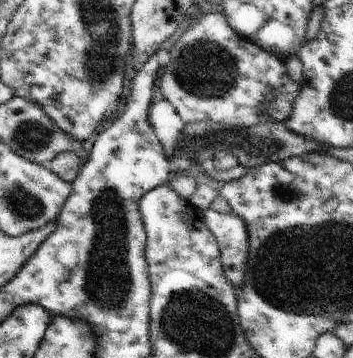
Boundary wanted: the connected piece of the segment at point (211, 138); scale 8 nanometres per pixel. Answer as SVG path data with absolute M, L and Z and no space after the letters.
M198 121L187 124L182 132L182 138L175 143L173 156L190 160L190 166L185 174L196 180L196 190L189 198L189 201L201 212L210 208L210 204L220 192L224 181L212 178L206 174L208 161L216 152L232 154L238 160L237 166L242 168L254 168L266 163L283 161L286 158L297 157L306 153L325 153L332 146L328 144L318 144L314 140L306 140L304 136L288 130L279 121L266 121L258 126L250 128L231 127L224 123L213 123L212 121Z

